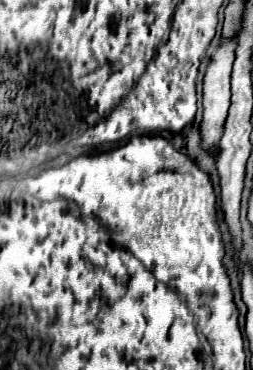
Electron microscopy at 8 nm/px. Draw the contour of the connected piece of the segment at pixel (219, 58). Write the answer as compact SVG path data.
M231 39L213 53L203 81L203 121L201 121L201 135L205 147L217 147L223 123L227 119L229 99L231 99L231 67L235 61L235 47L237 41Z

